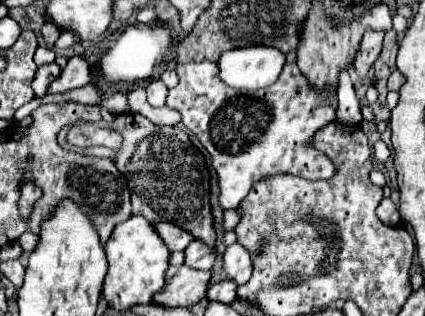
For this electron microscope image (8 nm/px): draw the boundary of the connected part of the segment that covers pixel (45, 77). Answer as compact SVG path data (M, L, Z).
M55 62L37 68L35 80L33 80L35 96L45 96L45 94L47 94L47 88L49 88L49 82L53 82L53 78L57 78L59 72L61 72L61 68L59 68Z

